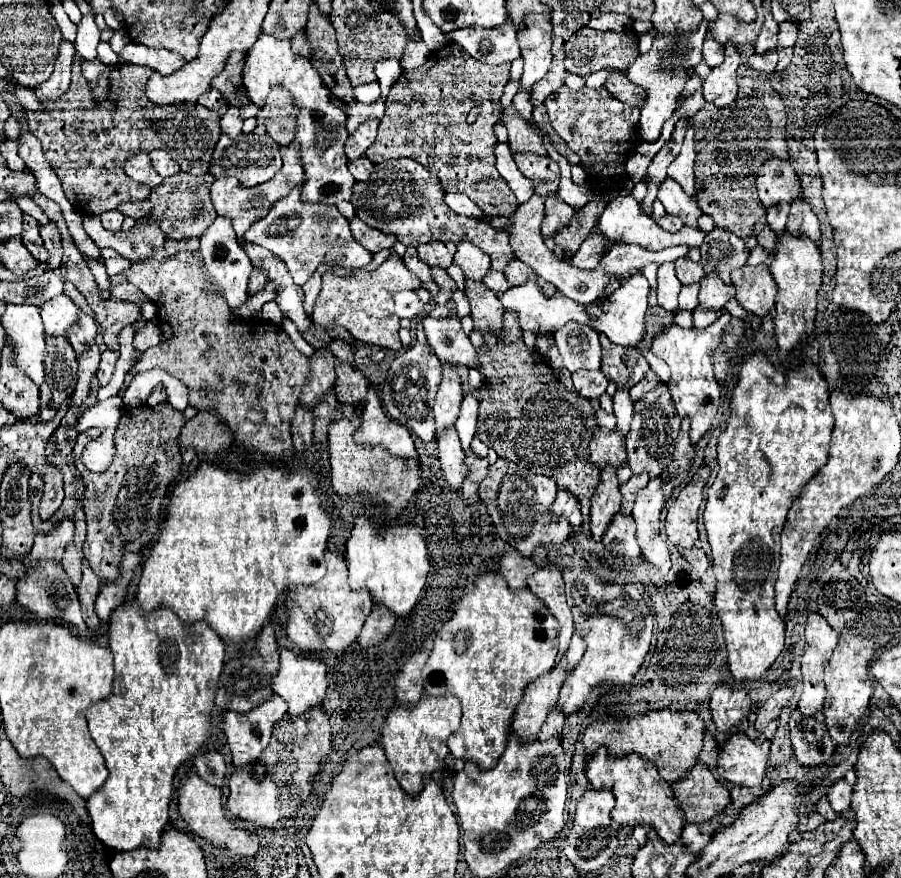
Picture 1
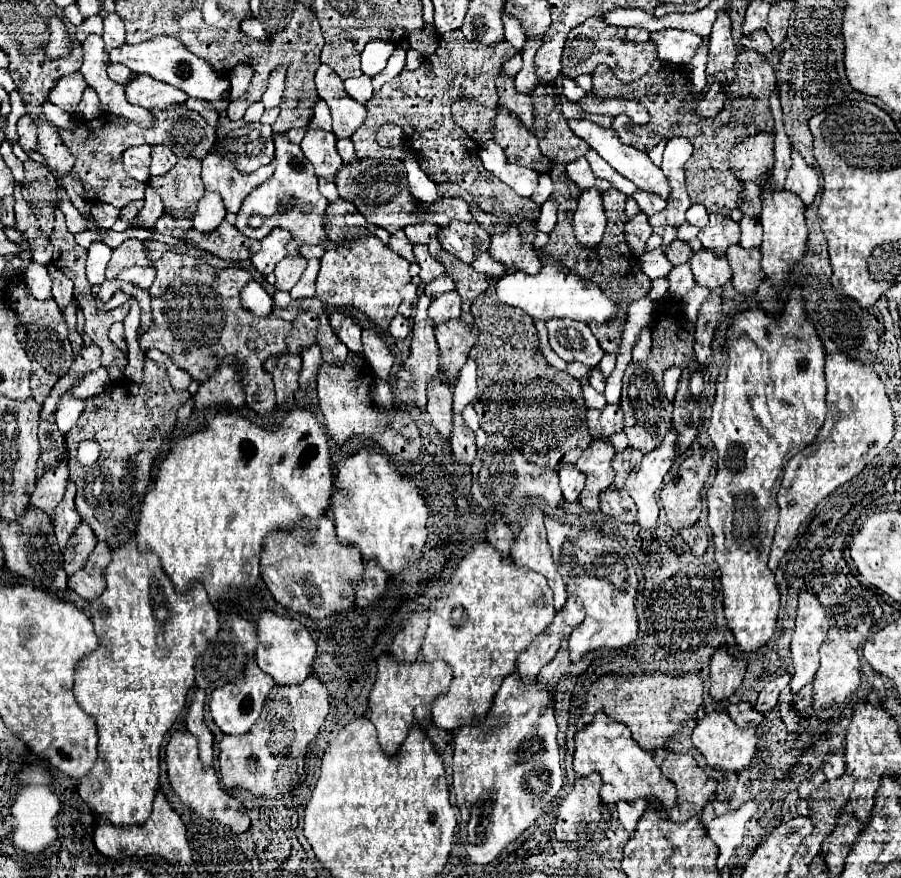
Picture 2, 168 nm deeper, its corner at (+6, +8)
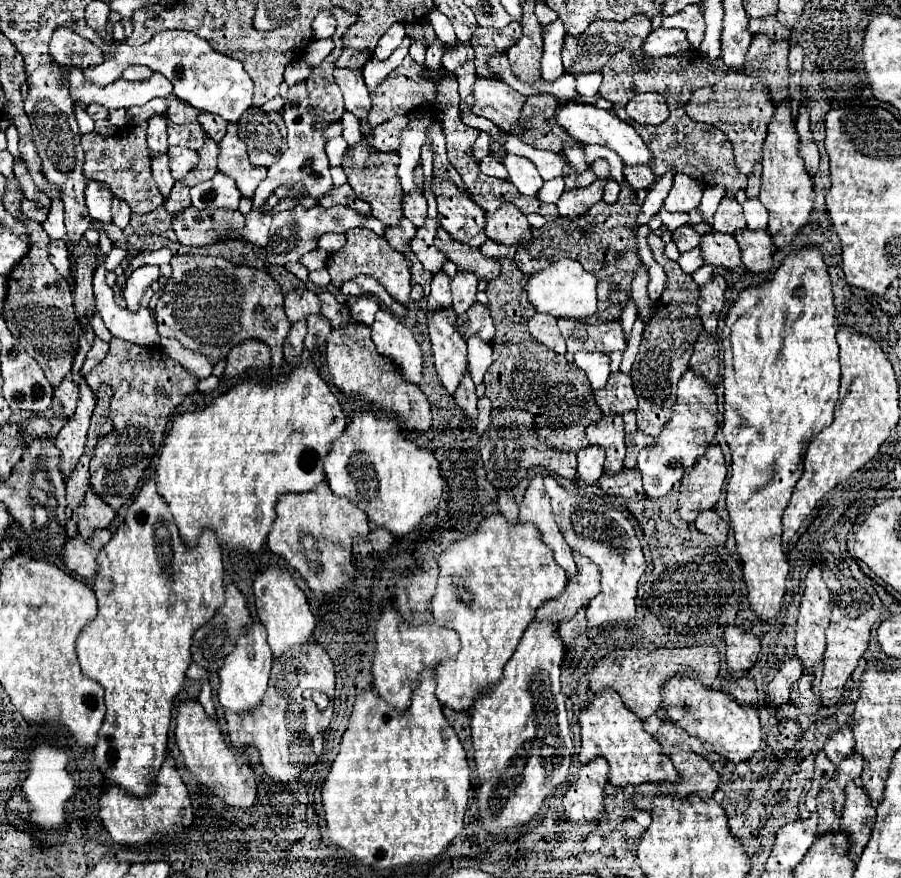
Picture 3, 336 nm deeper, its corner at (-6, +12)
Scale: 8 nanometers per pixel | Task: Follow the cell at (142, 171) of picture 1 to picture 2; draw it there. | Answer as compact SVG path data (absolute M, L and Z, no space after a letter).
M141 145L141 147L129 147L123 153L123 165L125 171L129 173L129 177L137 179L137 181L147 181L149 175L149 163L151 163L151 149L149 145Z

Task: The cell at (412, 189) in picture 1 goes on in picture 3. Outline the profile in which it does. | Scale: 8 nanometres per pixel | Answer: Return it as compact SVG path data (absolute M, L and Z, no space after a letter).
M367 141L349 147L345 151L345 161L341 163L351 189L357 193L361 201L371 205L371 217L383 221L383 225L397 225L403 219L403 211L401 211L403 189L399 185L397 165L399 165L397 153L375 151Z

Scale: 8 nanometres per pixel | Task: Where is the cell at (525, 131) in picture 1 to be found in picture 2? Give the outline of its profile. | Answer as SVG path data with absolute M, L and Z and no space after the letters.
M497 77L497 93L499 93L499 105L501 109L513 113L523 125L535 133L533 129L533 105L531 105L531 95L529 93L517 93L513 87L513 79L507 77Z

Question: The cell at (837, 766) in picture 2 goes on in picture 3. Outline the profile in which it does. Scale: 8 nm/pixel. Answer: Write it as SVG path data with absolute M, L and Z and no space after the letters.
M843 727L843 729L835 731L835 733L827 739L827 743L825 743L823 749L825 749L829 761L837 765L837 761L841 761L841 757L845 757L845 755L849 755L849 753L853 751L853 743L855 743L855 741L853 741L851 729L849 729L849 727Z

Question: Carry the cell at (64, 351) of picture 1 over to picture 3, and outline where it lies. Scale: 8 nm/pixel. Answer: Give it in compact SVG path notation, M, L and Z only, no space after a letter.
M17 179L7 181L3 205L13 217L19 217L19 221L27 227L27 235L31 239L29 241L31 249L13 267L13 271L7 277L7 297L5 297L1 317L5 317L9 331L19 339L23 349L41 365L49 383L53 387L57 387L59 381L63 381L71 371L71 363L73 363L73 357L79 347L81 325L73 313L73 297L71 297L71 289L69 289L65 277L61 277L57 273L57 269L53 269L51 261L47 259L49 235L43 231L43 227L39 223L27 221L27 217L23 217L23 213L21 213L23 199L25 199L25 195L23 195L19 181Z

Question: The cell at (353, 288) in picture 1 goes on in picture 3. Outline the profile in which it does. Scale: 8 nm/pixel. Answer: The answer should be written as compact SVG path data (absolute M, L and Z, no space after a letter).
M351 229L347 231L347 243L343 249L327 257L327 269L331 275L331 283L339 289L343 281L353 279L353 275L369 275L375 277L387 293L397 299L399 303L409 303L409 291L411 291L411 271L409 271L409 261L397 253L385 237L369 231L369 229Z

